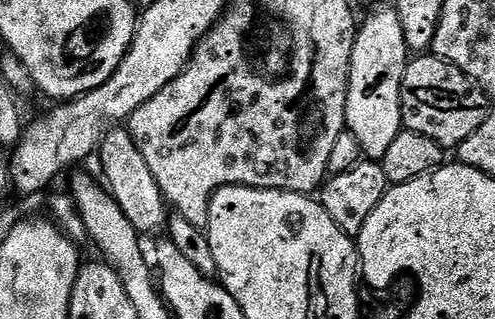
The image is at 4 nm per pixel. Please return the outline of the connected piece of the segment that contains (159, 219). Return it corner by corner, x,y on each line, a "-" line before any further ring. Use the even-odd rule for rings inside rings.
113,127
100,140
98,158
100,169
104,172
103,180
110,190
112,198
122,207
126,219
134,223
136,232
141,235
156,233
165,228
170,216
170,206
165,201
154,175
150,171
150,163
142,159
142,151
134,143
132,134
124,127

